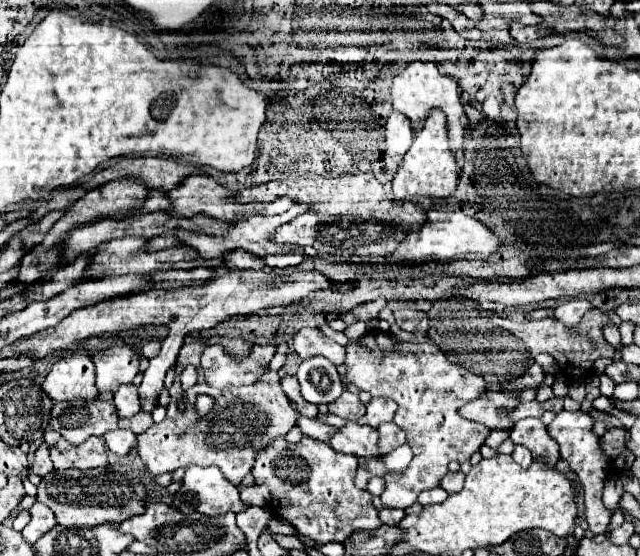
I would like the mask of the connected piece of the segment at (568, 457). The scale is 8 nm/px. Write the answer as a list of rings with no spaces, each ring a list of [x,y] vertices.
[[[561,411],[551,421],[547,431],[559,443],[561,457],[569,463],[569,467],[577,473],[577,477],[581,481],[583,497],[585,497],[585,519],[589,523],[589,529],[595,535],[599,535],[607,529],[609,519],[611,519],[611,513],[603,507],[603,501],[601,501],[601,491],[603,491],[603,485],[607,479],[611,459],[607,455],[603,455],[603,451],[599,449],[599,437],[595,437],[591,431],[593,425],[595,425],[595,421],[591,419],[591,415],[587,415],[583,411]]]

